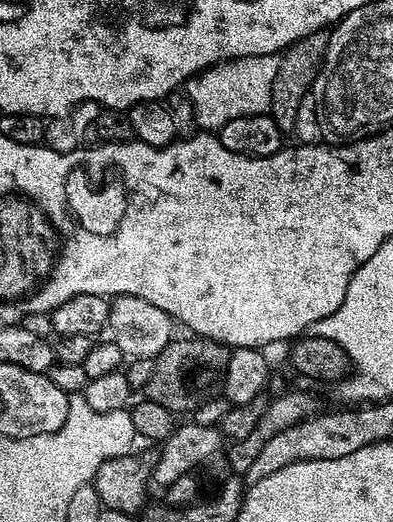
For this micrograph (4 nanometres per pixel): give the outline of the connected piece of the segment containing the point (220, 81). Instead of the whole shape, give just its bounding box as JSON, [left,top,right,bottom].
[184,54,279,132]

